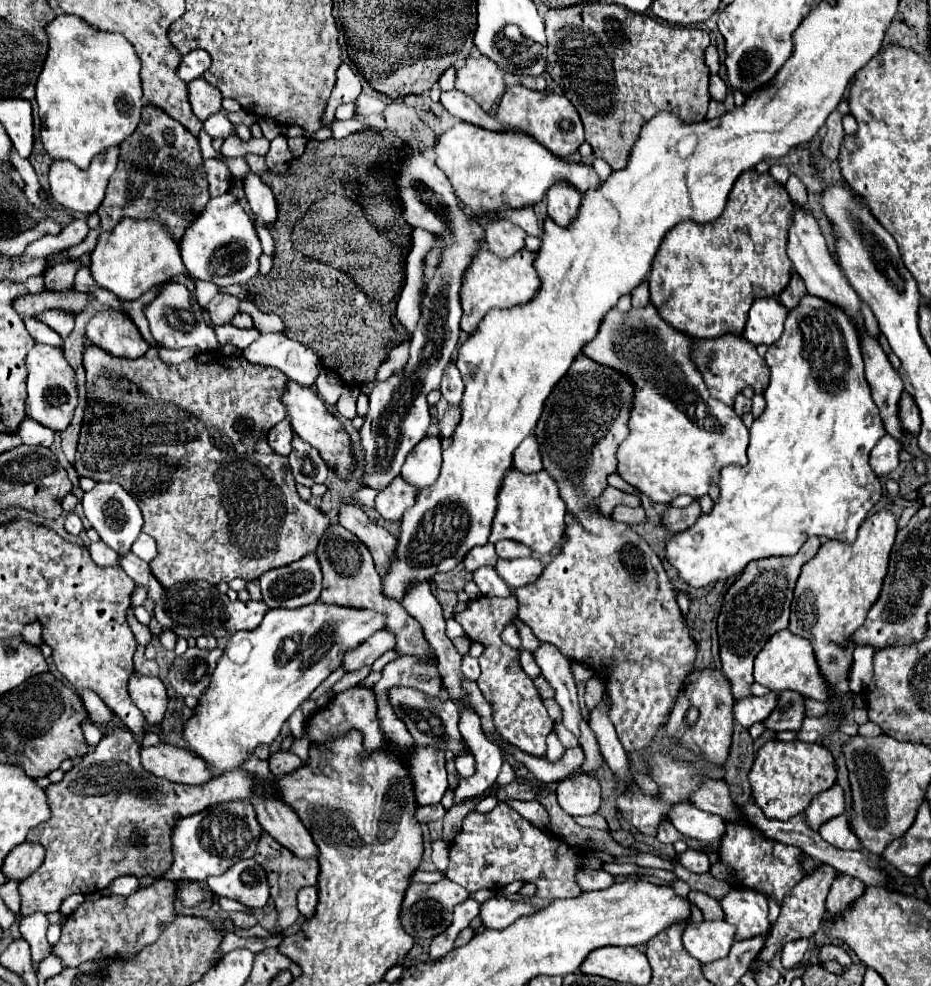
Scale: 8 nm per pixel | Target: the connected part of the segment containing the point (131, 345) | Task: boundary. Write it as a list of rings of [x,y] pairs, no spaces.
[[[99,311],[85,327],[91,345],[105,349],[119,359],[139,359],[149,343],[143,339],[131,317],[119,311]]]

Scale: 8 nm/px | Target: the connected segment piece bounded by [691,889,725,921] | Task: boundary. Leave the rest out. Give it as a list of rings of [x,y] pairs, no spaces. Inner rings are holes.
[[[693,889],[693,891],[691,891],[691,901],[693,901],[697,907],[701,907],[706,921],[725,919],[725,917],[723,917],[723,909],[721,909],[721,905],[719,905],[717,899],[713,899],[713,897],[709,897],[709,895]]]

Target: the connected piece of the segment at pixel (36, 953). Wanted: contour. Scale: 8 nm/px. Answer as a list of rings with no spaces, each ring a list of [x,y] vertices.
[[[35,913],[29,917],[23,917],[19,921],[19,929],[21,936],[31,945],[31,953],[33,953],[33,967],[37,967],[43,959],[47,959],[51,955],[51,945],[47,943],[47,917],[43,913]]]

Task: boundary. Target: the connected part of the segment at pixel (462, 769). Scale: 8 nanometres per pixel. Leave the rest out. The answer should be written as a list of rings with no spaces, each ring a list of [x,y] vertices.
[[[463,755],[463,757],[457,757],[455,759],[455,767],[457,767],[457,773],[461,779],[467,779],[475,773],[475,759],[473,755]]]

